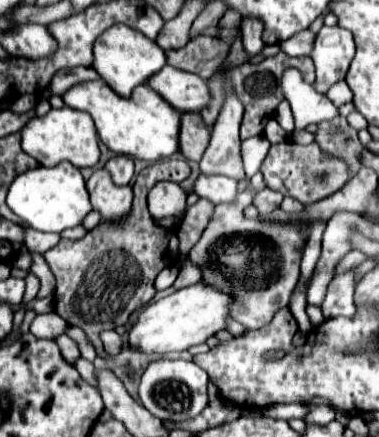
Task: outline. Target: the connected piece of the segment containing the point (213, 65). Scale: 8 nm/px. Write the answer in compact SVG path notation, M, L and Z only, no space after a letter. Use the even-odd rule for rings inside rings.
M200 35L198 39L190 39L186 47L168 51L166 59L168 65L196 73L202 79L210 79L212 75L220 73L220 67L224 65L226 57L230 53L230 45L218 37L206 37Z

